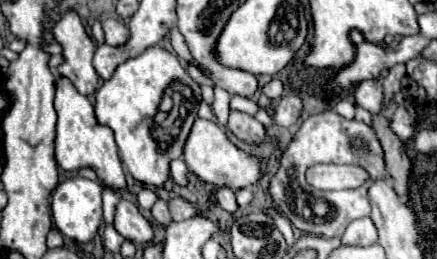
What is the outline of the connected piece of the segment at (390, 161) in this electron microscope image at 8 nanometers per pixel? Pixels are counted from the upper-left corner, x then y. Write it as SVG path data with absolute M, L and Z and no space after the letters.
M382 113L374 115L372 127L374 127L374 133L384 151L384 169L386 169L388 177L392 179L396 195L400 199L404 199L408 195L408 169L410 169L410 159L404 151L404 145L396 137L396 133L392 133L388 119Z

